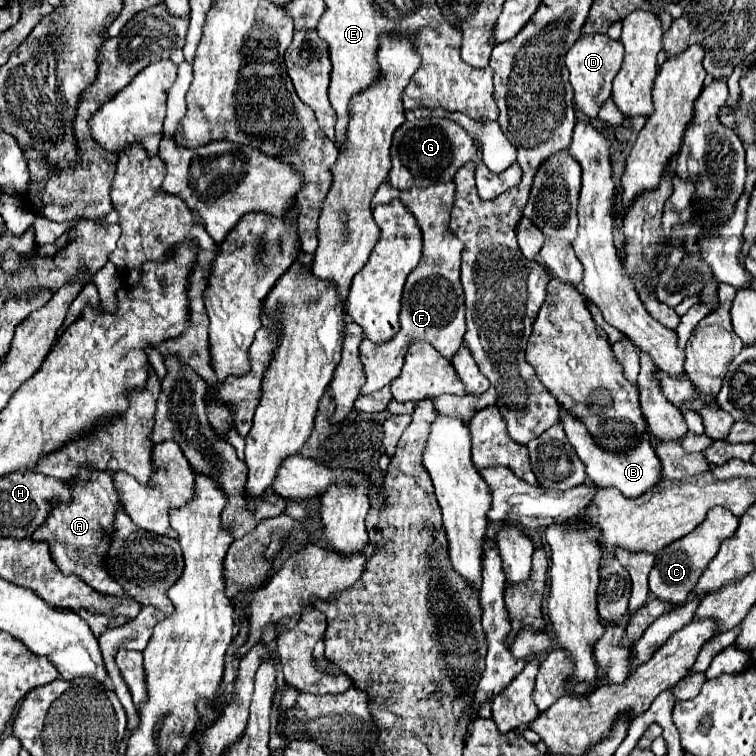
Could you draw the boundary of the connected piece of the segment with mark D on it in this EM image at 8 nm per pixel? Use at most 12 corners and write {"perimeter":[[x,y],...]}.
{"perimeter":[[583,35],[565,65],[575,105],[591,119],[611,97],[623,45]]}

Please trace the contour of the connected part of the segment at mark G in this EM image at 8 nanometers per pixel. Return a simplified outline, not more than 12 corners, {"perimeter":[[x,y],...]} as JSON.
{"perimeter":[[443,117],[405,121],[391,145],[397,189],[447,183],[477,157]]}

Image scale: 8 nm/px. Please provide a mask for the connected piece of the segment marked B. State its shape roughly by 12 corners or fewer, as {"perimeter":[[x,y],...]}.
{"perimeter":[[571,413],[567,441],[595,487],[643,495],[661,479],[661,461],[641,439],[633,451],[605,451]]}

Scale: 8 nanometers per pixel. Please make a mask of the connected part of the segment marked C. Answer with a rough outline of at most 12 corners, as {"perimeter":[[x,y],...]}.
{"perimeter":[[723,507],[655,555],[651,593],[679,605],[739,519]]}

